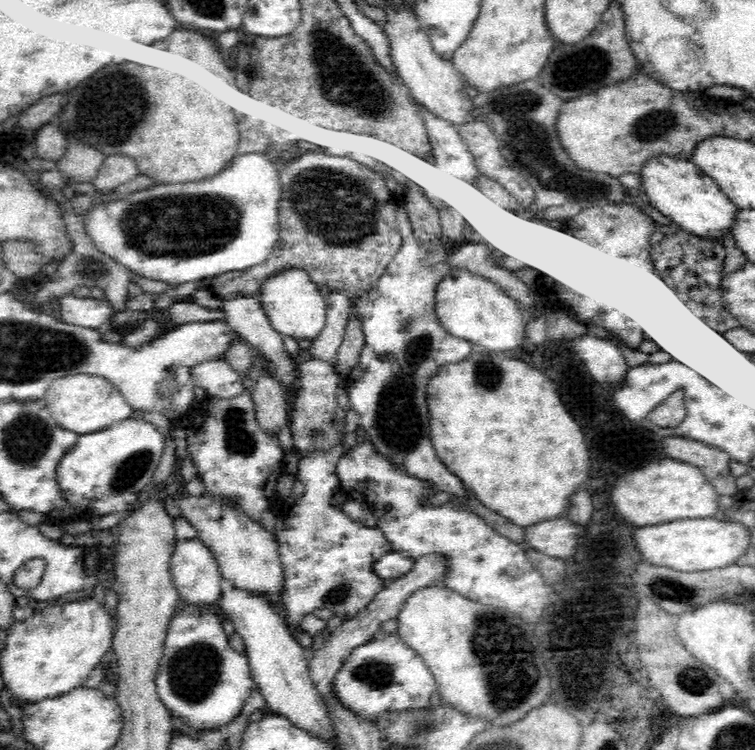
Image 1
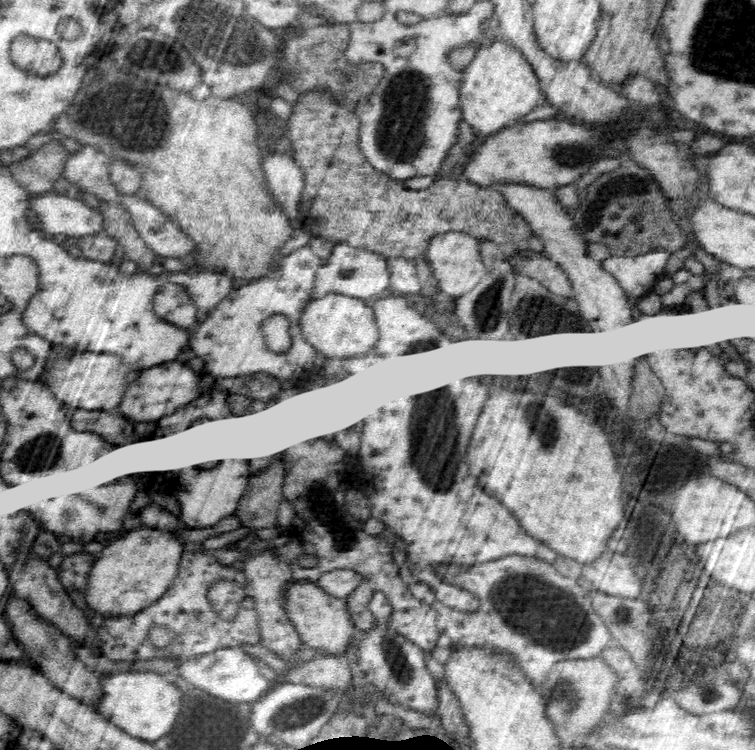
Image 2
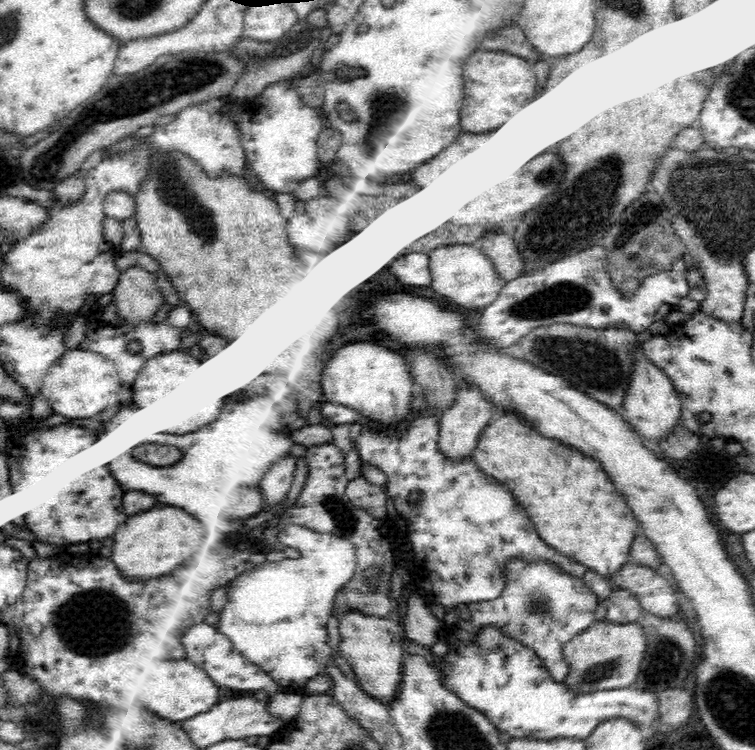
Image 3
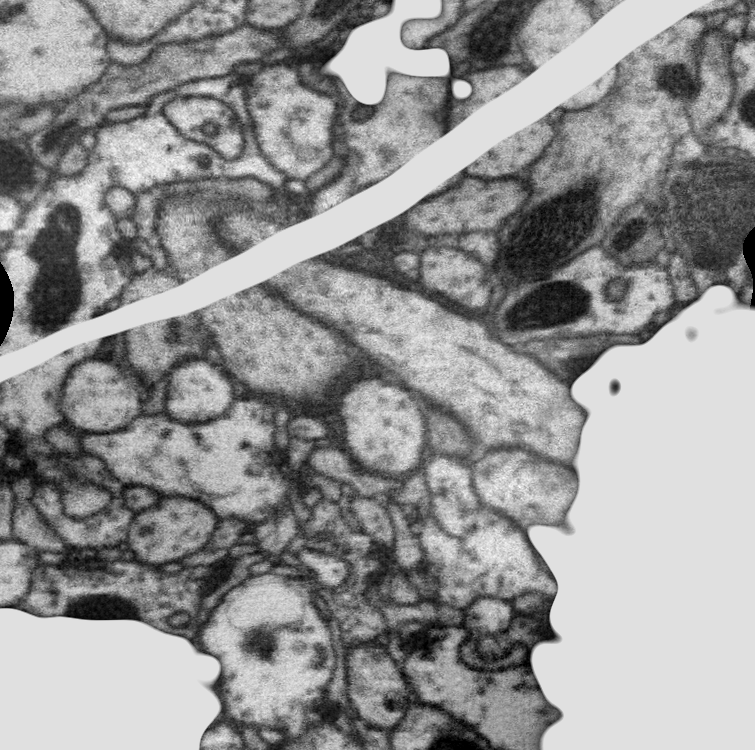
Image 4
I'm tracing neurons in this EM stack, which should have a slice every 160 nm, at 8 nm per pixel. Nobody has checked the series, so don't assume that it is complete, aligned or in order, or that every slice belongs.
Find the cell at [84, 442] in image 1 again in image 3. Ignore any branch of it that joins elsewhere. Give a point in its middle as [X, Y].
[167, 382]

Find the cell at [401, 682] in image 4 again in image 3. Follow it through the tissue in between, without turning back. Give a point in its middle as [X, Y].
[371, 646]

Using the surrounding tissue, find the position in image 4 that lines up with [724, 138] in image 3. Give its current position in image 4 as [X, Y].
[715, 141]

